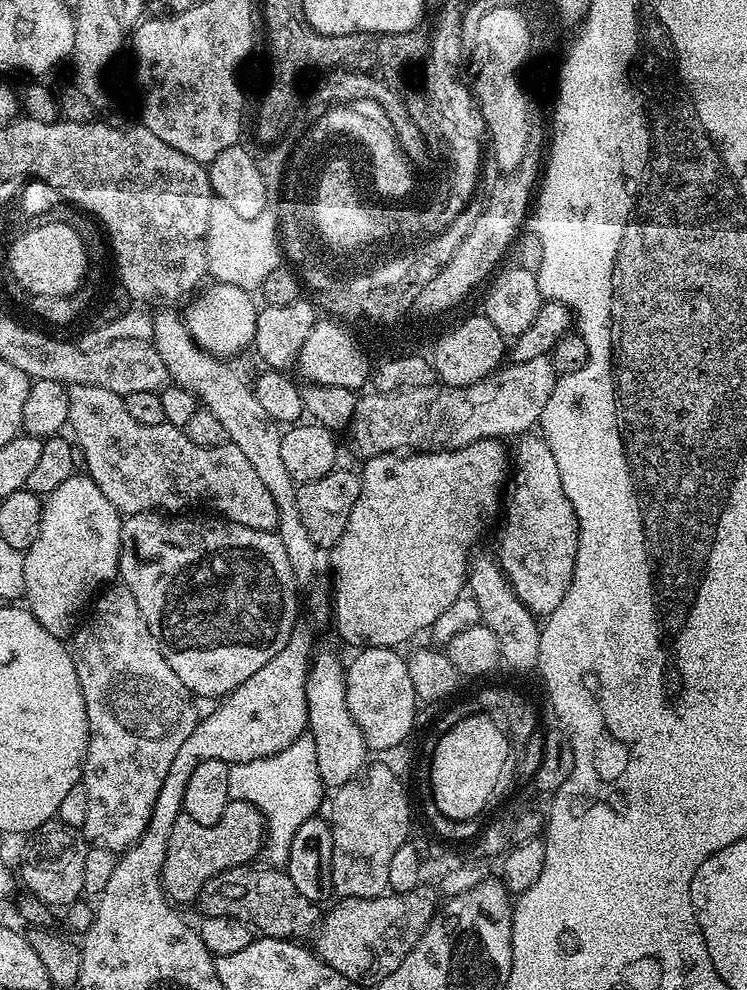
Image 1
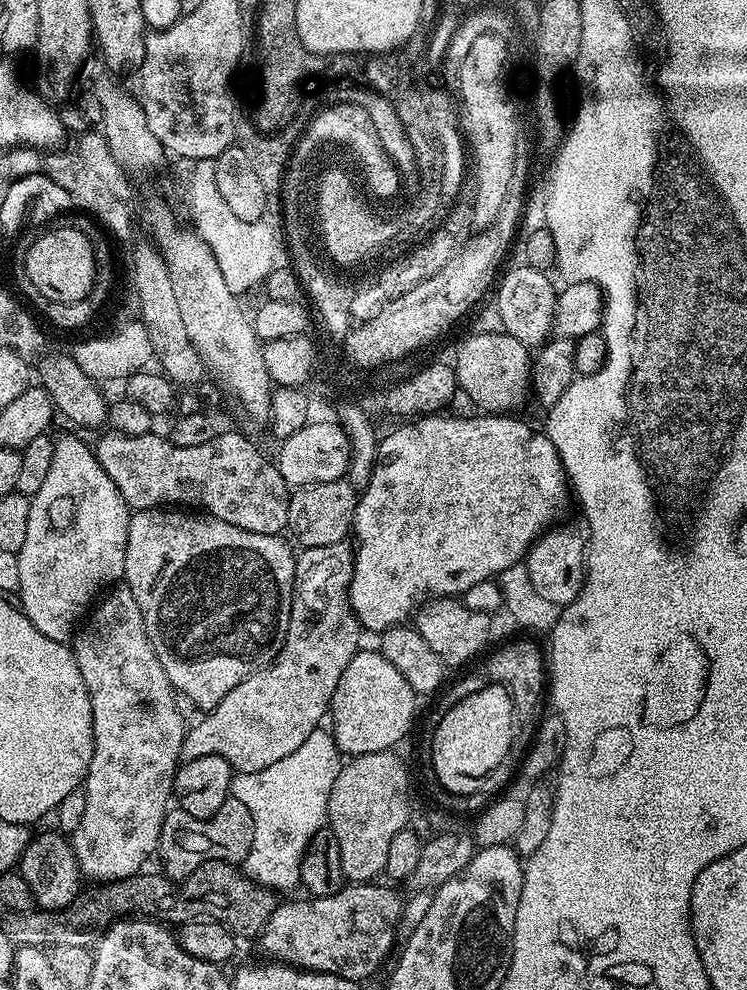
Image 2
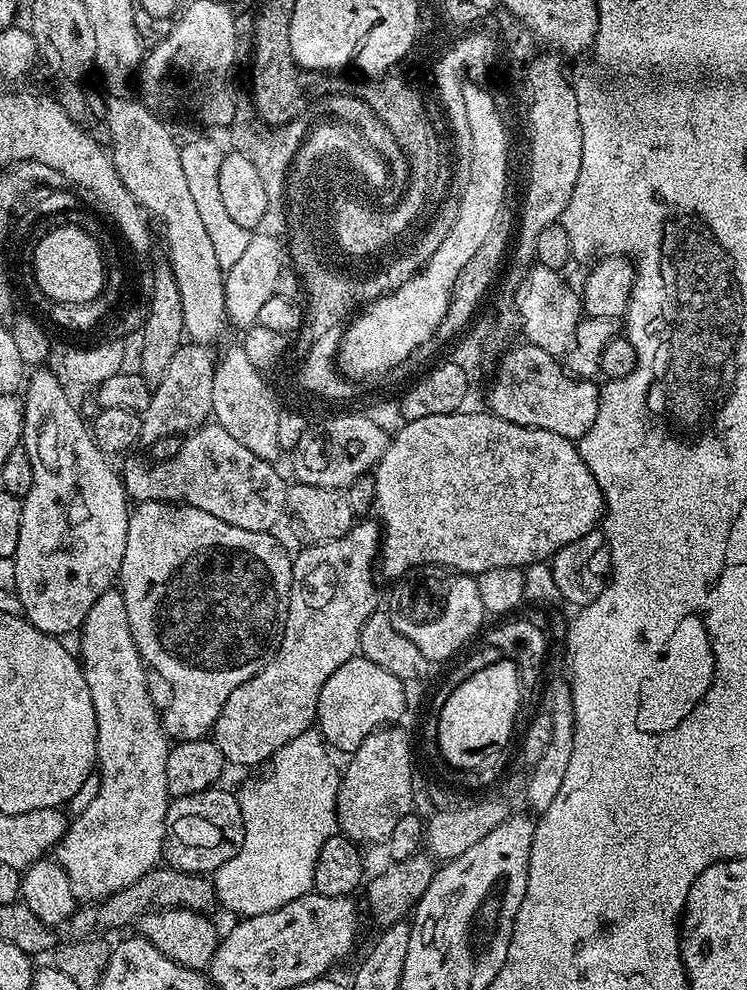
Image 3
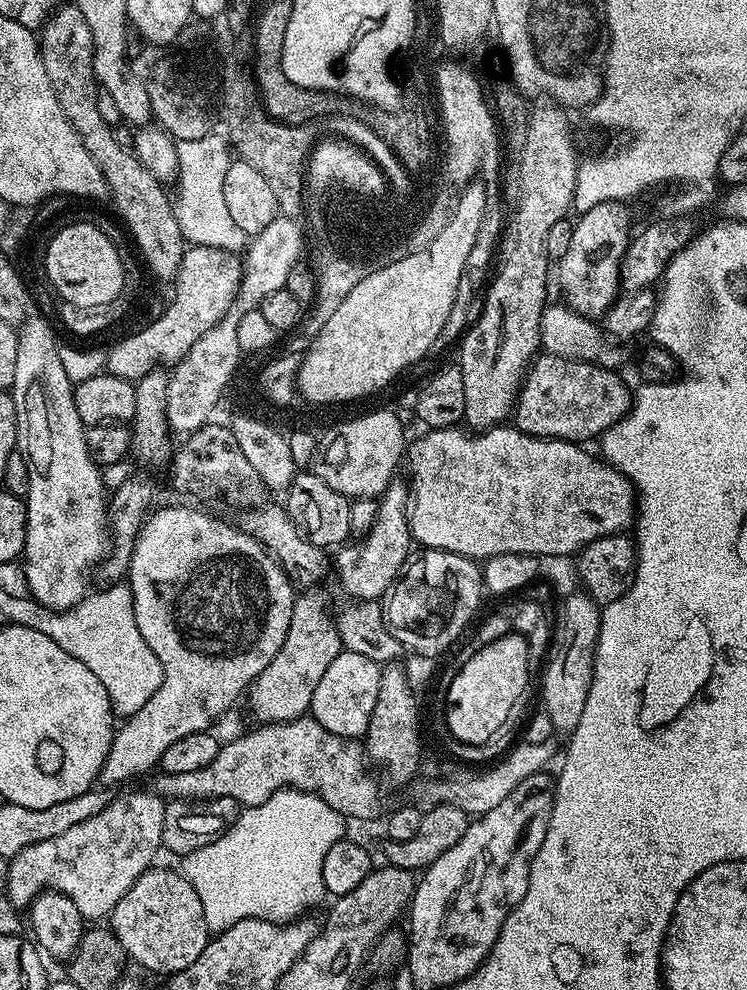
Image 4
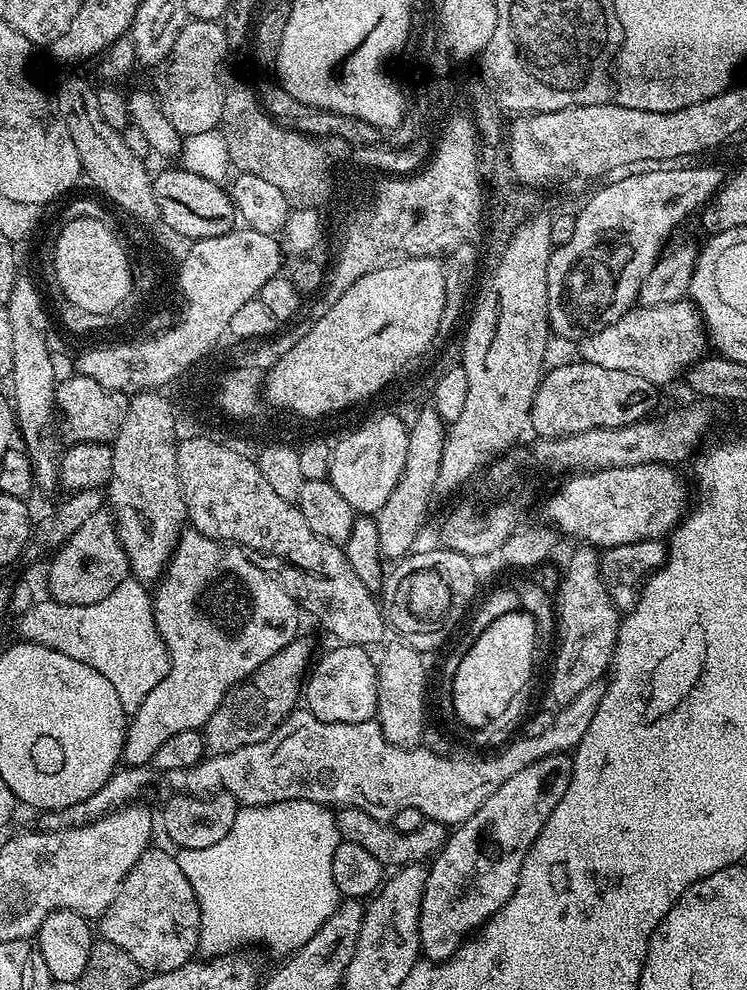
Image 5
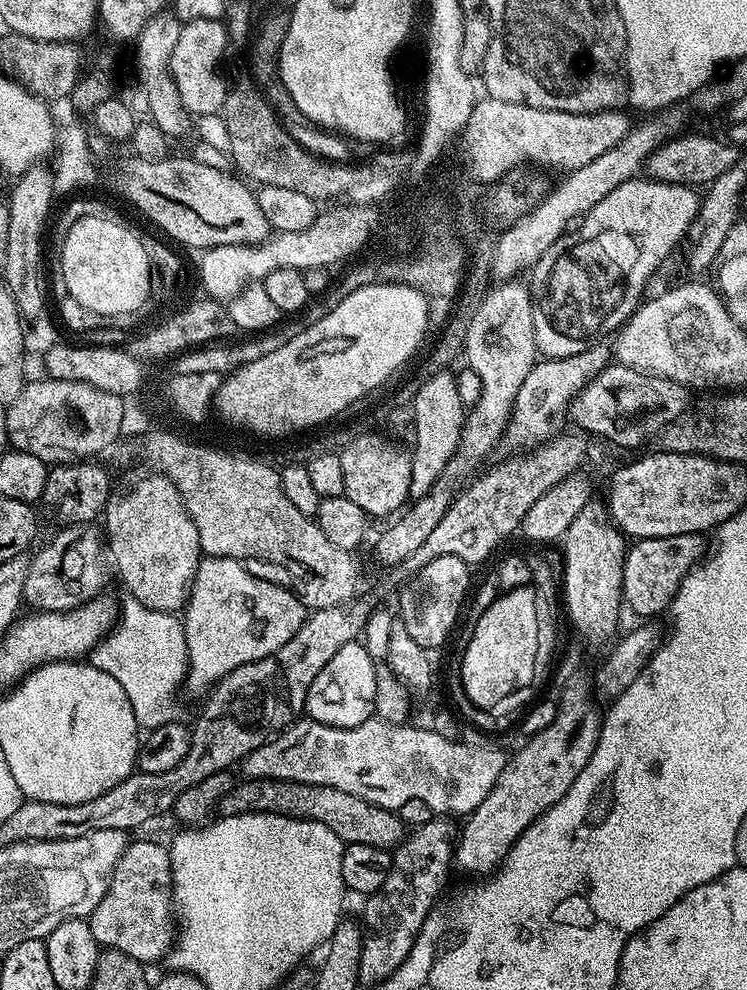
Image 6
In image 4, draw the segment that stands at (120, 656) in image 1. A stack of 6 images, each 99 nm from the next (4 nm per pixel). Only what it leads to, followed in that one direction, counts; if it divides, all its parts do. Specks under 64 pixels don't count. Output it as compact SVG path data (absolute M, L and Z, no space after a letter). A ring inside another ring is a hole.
M151 790L145 792L124 792L117 795L102 810L102 814L94 814L94 818L86 818L86 822L78 822L78 826L66 830L66 834L58 834L58 838L48 838L46 842L38 842L34 846L26 846L17 856L8 861L8 900L18 910L31 905L39 892L51 890L66 894L78 906L85 921L96 922L99 916L107 917L114 906L134 886L134 882L148 868L153 867L156 851L162 848L162 826L164 825L165 801Z

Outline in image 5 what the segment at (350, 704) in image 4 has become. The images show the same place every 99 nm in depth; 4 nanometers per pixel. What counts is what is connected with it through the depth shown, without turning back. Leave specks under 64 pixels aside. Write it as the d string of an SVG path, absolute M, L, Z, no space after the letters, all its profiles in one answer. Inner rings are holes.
M340 644L333 652L315 661L306 680L306 708L322 722L331 724L349 724L366 722L376 714L376 660L368 657L369 649L359 644Z

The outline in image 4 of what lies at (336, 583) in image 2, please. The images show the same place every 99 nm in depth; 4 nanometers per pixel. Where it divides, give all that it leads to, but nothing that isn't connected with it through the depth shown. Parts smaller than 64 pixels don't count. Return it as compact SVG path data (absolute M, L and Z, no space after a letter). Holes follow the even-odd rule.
M393 482L388 485L383 496L379 497L378 518L374 518L371 530L363 538L345 543L335 553L337 556L336 560L334 556L334 572L336 568L336 576L340 579L341 586L352 595L353 601L376 602L394 582L398 570L402 570L402 562L406 562L413 548L410 488L407 483ZM304 592L292 602L292 617L286 630L286 638L274 654L270 666L258 674L258 678L248 686L246 701L257 725L284 724L287 720L296 720L305 715L312 707L312 695L318 687L318 681L334 658L342 650L340 632L336 621L324 605L324 596L320 592Z

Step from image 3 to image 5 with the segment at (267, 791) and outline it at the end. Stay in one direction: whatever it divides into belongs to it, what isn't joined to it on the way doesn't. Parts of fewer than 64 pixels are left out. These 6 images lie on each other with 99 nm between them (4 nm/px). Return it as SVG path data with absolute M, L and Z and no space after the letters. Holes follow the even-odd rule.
M276 804L241 807L222 842L205 848L181 848L175 858L200 903L199 951L205 957L229 955L239 944L265 944L284 958L296 951L298 942L308 940L308 808L280 808Z

